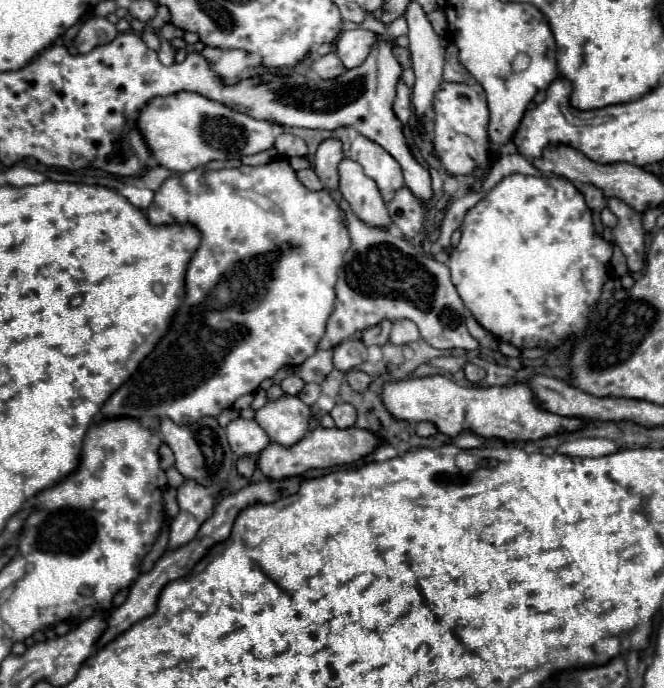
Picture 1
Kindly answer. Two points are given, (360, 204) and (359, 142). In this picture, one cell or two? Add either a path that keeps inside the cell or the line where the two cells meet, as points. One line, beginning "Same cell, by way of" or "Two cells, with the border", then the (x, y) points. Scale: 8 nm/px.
Two cells, with the border (347, 156), (358, 162), (363, 167), (365, 174), (377, 183), (379, 192), (383, 197), (384, 203), (386, 203)

